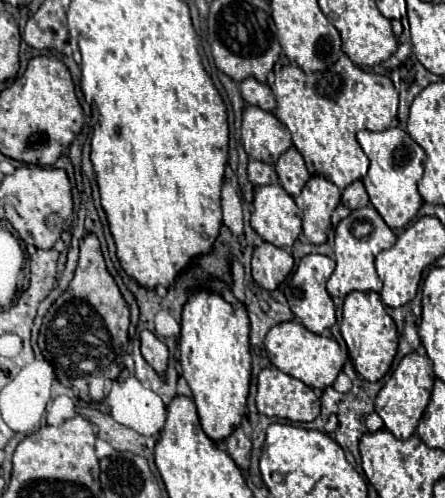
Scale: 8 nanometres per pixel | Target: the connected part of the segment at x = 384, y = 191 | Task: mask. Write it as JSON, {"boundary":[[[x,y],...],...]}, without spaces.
{"boundary":[[[388,128],[382,132],[360,130],[356,138],[370,160],[370,168],[364,184],[370,202],[374,204],[374,208],[380,212],[380,216],[392,230],[404,228],[416,216],[422,204],[422,196],[418,194],[418,182],[424,172],[426,152],[400,128]]]}

